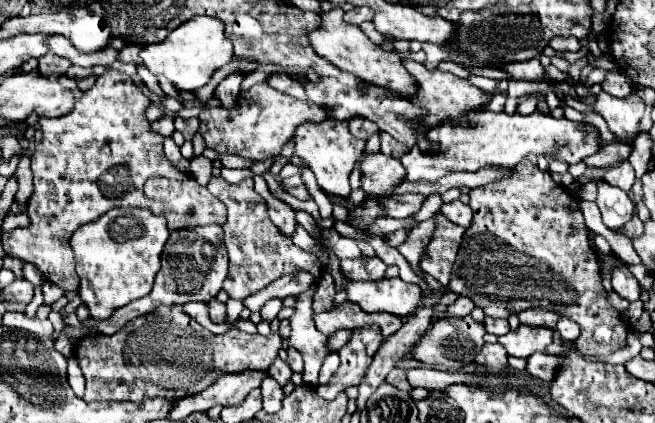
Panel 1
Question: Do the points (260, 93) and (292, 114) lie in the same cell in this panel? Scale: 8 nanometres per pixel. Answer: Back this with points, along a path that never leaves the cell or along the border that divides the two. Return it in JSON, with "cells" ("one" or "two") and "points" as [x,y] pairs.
{"cells":"one","points":[[275,105]]}

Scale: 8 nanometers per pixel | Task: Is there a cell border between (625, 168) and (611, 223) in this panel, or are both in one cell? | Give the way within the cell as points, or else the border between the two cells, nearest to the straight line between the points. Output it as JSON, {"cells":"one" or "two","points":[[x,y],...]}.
{"cells":"two","points":[[600,176],[606,183],[609,183],[614,187],[619,187],[621,190],[628,192]]}

